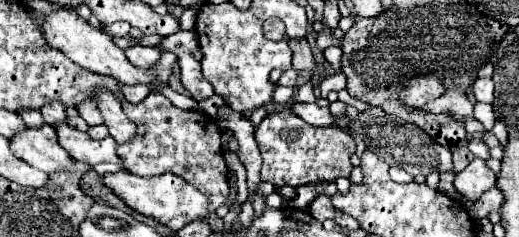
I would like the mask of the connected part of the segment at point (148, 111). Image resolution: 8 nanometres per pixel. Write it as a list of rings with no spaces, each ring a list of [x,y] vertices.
[[[151,92],[139,104],[127,104],[121,100],[123,110],[131,122],[137,124],[137,136],[131,144],[119,144],[119,156],[127,162],[127,170],[137,176],[155,176],[173,172],[191,182],[201,194],[207,196],[211,210],[217,210],[229,196],[227,184],[227,164],[223,158],[219,126],[209,120],[197,116],[205,116],[193,110],[175,108],[163,94]]]

